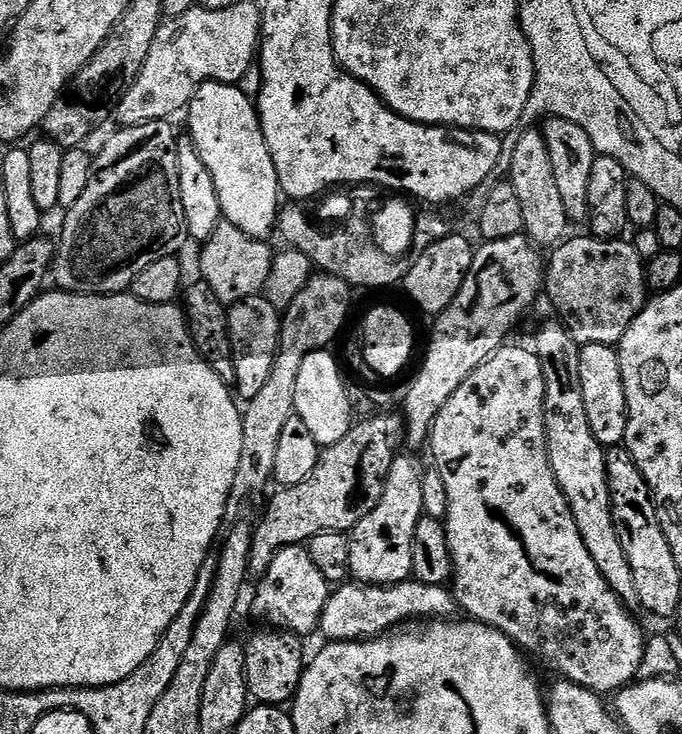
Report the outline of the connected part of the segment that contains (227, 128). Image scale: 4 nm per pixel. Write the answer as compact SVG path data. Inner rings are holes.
M212 81L196 89L187 116L189 137L214 178L223 219L254 239L267 241L268 235L277 231L282 196L255 101L239 85Z

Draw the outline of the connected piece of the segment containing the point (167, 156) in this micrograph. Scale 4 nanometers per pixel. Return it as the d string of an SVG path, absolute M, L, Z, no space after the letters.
M155 120L154 122L136 124L130 128L117 129L101 148L100 152L96 152L92 162L92 177L90 178L90 186L86 186L82 198L78 198L72 208L67 209L64 220L64 229L60 232L58 243L55 245L55 259L51 267L51 279L56 279L55 287L62 292L76 292L79 296L114 296L124 294L131 289L134 278L138 278L138 274L142 274L142 270L146 270L146 266L150 266L150 262L158 262L158 258L166 258L167 256L177 255L186 241L185 220L180 198L181 191L178 185L178 168L177 168L177 150L180 145L179 138L176 138L176 132L173 128L174 124L169 120Z

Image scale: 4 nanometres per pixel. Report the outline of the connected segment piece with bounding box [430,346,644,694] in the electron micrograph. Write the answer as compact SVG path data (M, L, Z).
M505 346L496 351L482 366L478 366L478 370L474 370L474 374L470 374L470 378L466 378L466 382L462 382L462 386L458 386L454 394L450 394L450 402L442 406L438 418L432 424L430 449L432 448L432 456L436 459L433 460L434 466L442 474L442 482L446 482L448 499L446 527L452 555L450 591L456 597L457 605L463 611L465 608L468 611L465 613L471 619L509 636L521 652L527 654L533 661L541 660L550 671L557 672L555 674L557 677L574 682L583 688L589 688L591 692L615 694L621 688L629 687L641 675L640 667L644 664L644 632L636 625L637 617L624 607L624 603L616 597L614 590L610 590L606 578L602 578L598 566L594 566L594 558L590 558L590 550L586 550L586 542L582 542L582 534L578 534L574 514L554 478L554 470L550 466L548 457L544 425L545 398L546 378L542 370L542 362L536 357L535 351L531 347Z

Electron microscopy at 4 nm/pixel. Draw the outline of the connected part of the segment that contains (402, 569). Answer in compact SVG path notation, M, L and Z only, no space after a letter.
M397 455L396 461L390 466L390 474L386 478L386 486L378 506L358 526L354 526L348 536L350 542L350 576L353 581L361 584L400 584L412 576L412 547L414 546L414 530L418 530L420 517L424 515L422 502L422 482L426 471L426 464L419 460L419 455Z

